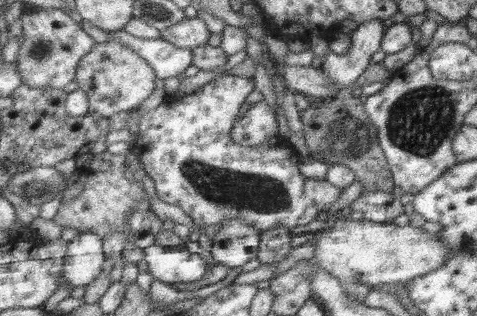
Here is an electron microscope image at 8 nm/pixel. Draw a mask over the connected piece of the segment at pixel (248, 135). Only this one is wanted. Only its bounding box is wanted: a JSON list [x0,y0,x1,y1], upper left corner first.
[232,98,278,147]

